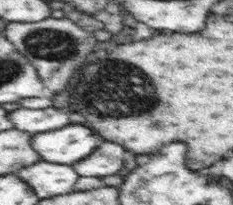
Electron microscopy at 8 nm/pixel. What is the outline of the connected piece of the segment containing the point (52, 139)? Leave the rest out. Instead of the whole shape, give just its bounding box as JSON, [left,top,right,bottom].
[32,124,103,164]

